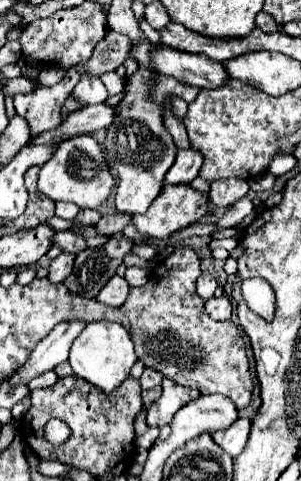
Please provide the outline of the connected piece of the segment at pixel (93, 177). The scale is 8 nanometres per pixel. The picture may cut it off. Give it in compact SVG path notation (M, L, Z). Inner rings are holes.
M79 135L59 145L53 159L39 171L39 191L53 201L71 201L81 209L101 207L115 187L115 177L109 171L103 149L91 135Z

